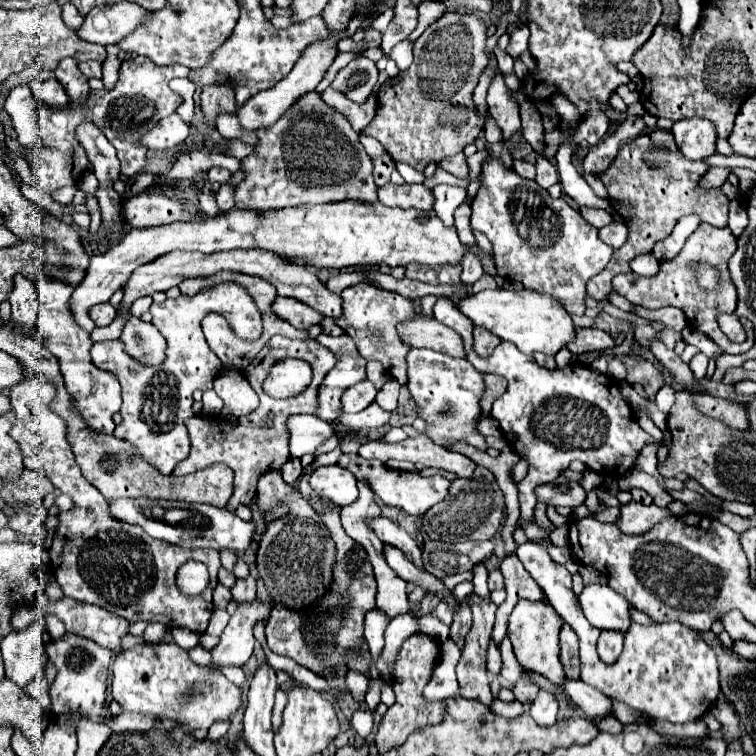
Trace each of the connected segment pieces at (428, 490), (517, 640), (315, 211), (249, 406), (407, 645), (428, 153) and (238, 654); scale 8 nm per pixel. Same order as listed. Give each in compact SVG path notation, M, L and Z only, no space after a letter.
M342 454L338 460L340 468L350 470L358 482L368 484L368 488L372 488L372 492L376 492L376 496L388 504L388 506L396 506L408 514L414 516L422 516L428 508L432 508L434 504L438 504L450 488L450 482L442 476L418 476L412 472L402 472L402 470L394 470L394 468L386 468L386 464L380 464L380 460L366 460L358 454Z
M520 600L514 606L512 614L508 616L508 636L512 640L513 651L518 662L526 669L544 674L556 684L564 680L564 670L558 660L558 652L560 652L558 632L560 632L560 616L552 610L552 606L542 604L542 602Z
M334 202L334 204L304 204L296 208L272 208L264 212L238 210L232 208L214 218L204 216L204 220L184 220L164 226L130 230L122 240L114 242L106 252L94 254L82 284L74 290L70 298L70 312L76 324L92 332L96 324L88 316L90 308L108 302L110 296L120 290L132 272L168 252L192 250L202 254L216 254L236 248L258 248L276 252L292 262L316 268L350 268L350 266L406 266L410 262L418 264L456 264L462 260L464 246L458 240L456 228L448 228L440 222L434 210L402 210L384 204L366 202Z
M229 370L214 380L216 394L224 400L222 418L240 418L258 406L258 396L246 377L237 370Z
M416 632L416 634L412 634L410 638L404 640L400 654L398 654L396 668L394 668L394 680L392 680L392 688L396 692L396 702L384 714L384 718L378 726L378 732L374 736L374 744L376 744L380 754L384 754L386 750L402 744L412 732L416 732L424 726L440 724L440 720L444 718L446 700L430 702L422 694L422 690L428 684L438 660L440 660L440 642L436 638L422 634L422 632Z
M444 14L440 20L436 20L436 22L414 42L414 62L410 64L410 68L408 68L406 72L402 72L398 78L392 78L392 80L396 80L394 84L384 82L384 84L378 88L378 110L376 110L376 116L374 116L374 120L362 130L362 134L376 138L376 140L388 150L388 154L390 154L394 160L406 162L406 164L410 164L410 166L412 166L414 170L418 170L418 172L422 172L430 162L440 162L440 160L444 160L444 158L448 158L448 156L454 156L454 154L462 152L464 146L466 146L466 144L472 144L472 142L478 138L478 134L482 132L482 128L484 128L484 116L478 112L478 108L476 108L476 104L474 104L474 100L472 100L472 92L474 92L474 88L476 88L476 84L478 84L478 78L480 78L482 70L484 70L486 64L488 64L488 56L486 56L486 38L488 38L488 36L486 36L486 24L484 24L484 20L482 20L480 16L476 16L476 14Z
M268 600L242 604L230 618L228 626L224 628L220 642L210 650L212 664L208 668L220 672L224 666L244 666L252 656L252 648L256 642L252 626L256 620L268 620L268 614L270 614Z

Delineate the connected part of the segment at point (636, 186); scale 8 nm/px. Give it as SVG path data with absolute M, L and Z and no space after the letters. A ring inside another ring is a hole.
M650 132L626 142L620 148L620 154L614 158L610 168L600 176L600 180L608 188L612 208L622 216L622 220L628 226L628 240L614 252L606 268L600 274L592 276L592 280L588 282L588 294L592 298L596 298L598 302L606 300L612 290L610 286L612 278L620 272L628 272L630 270L628 262L636 254L650 252L658 240L670 236L672 228L682 216L696 214L700 216L702 222L708 222L712 226L718 228L728 226L730 200L720 190L706 192L696 186L706 170L708 170L706 164L682 158L670 132ZM646 158L660 158L660 164L652 166L646 162Z

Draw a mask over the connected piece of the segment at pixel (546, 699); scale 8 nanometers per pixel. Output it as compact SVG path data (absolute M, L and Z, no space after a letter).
M540 690L536 700L530 704L530 716L540 726L552 726L556 722L556 712L558 712L558 700L550 692Z

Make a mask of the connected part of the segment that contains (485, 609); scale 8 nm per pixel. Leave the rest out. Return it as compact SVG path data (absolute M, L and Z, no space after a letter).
M472 594L470 608L474 614L474 622L468 632L468 640L464 642L462 658L458 662L460 694L464 698L480 700L482 704L490 706L492 692L486 676L486 654L488 654L488 642L494 626L496 604L484 602L476 594Z

